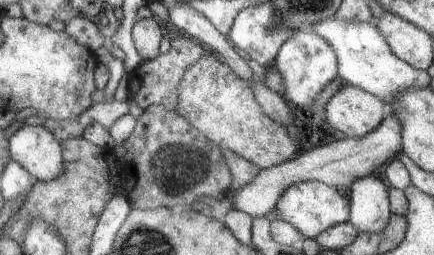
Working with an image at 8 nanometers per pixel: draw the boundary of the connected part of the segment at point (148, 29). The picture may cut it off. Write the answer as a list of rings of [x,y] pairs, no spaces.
[[[142,18],[132,27],[135,49],[143,61],[150,61],[161,54],[159,48],[163,38],[162,32],[158,21],[153,18]]]

